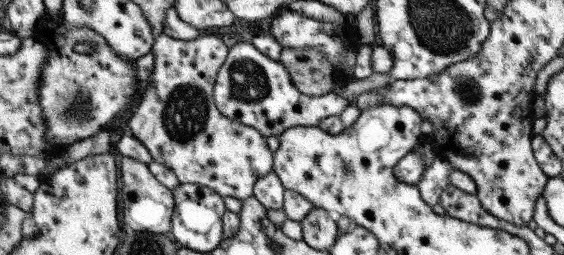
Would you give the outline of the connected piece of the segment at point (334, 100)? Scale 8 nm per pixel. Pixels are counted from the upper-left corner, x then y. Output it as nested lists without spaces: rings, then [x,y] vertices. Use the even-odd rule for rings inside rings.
[[[248,37],[229,48],[226,61],[217,73],[213,98],[222,115],[257,129],[266,138],[279,136],[291,127],[318,126],[325,117],[340,115],[349,103],[333,92],[320,97],[300,93],[284,65],[258,51]]]

